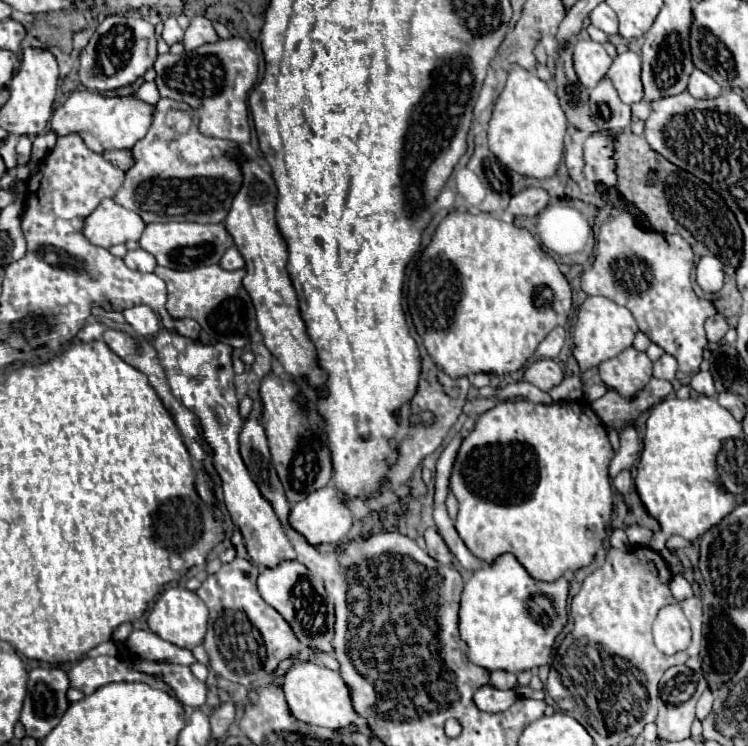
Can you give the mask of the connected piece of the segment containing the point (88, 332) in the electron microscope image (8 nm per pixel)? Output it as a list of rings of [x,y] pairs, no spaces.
[[[95,321],[95,323],[87,323],[87,325],[79,331],[77,339],[79,339],[79,341],[85,341],[85,343],[99,341],[99,339],[101,339],[101,335],[103,335],[103,331],[107,331],[107,329],[109,329],[109,325],[99,323],[99,321]]]

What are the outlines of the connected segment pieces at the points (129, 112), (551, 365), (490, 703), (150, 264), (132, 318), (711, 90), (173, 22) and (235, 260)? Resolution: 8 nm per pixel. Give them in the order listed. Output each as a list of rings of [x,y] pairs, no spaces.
[[[73,91],[67,101],[55,109],[51,119],[51,129],[57,135],[79,131],[87,147],[95,153],[103,153],[105,149],[127,149],[133,147],[139,139],[143,139],[151,127],[155,113],[155,105],[141,101],[135,95],[125,97],[105,97],[93,91]]]
[[[553,359],[535,361],[525,369],[525,381],[533,383],[541,391],[551,391],[553,387],[557,387],[563,381],[563,377],[565,377],[565,373],[561,375],[561,367]]]
[[[483,685],[481,689],[477,689],[477,693],[473,695],[473,703],[487,713],[499,713],[499,711],[507,711],[513,703],[515,703],[517,695],[513,689],[509,691],[501,691],[493,685]]]
[[[135,249],[135,251],[127,251],[127,255],[123,257],[125,265],[143,273],[151,273],[157,267],[157,261],[151,253],[147,253],[145,249]]]
[[[147,305],[131,307],[131,309],[123,311],[123,315],[125,315],[125,321],[127,321],[137,333],[141,333],[143,337],[153,339],[153,337],[157,335],[157,331],[159,331],[159,319],[157,319],[157,315],[155,315],[151,309],[147,309]]]
[[[695,69],[689,77],[689,87],[687,91],[695,97],[695,99],[715,99],[721,95],[721,87],[719,83],[715,83],[707,73]]]
[[[169,17],[165,21],[163,39],[167,41],[167,45],[173,45],[173,43],[181,43],[183,41],[183,29],[177,25],[177,19],[175,17]]]
[[[231,247],[231,249],[223,255],[223,259],[221,259],[219,265],[221,265],[223,269],[227,269],[227,271],[243,269],[243,267],[245,267],[245,259],[243,259],[243,255],[237,251],[237,247]]]

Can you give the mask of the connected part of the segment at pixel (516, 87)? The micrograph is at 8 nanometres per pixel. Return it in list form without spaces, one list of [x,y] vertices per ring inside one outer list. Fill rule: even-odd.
[[[538,61],[535,71],[529,73],[519,65],[509,67],[505,89],[501,91],[501,95],[493,105],[493,115],[489,121],[487,135],[489,135],[489,151],[509,169],[525,177],[547,179],[557,173],[557,167],[563,159],[565,140],[572,140],[570,135],[567,137],[565,134],[571,133],[565,131],[570,129],[572,123],[569,123],[559,105],[555,93],[555,76],[547,66]]]

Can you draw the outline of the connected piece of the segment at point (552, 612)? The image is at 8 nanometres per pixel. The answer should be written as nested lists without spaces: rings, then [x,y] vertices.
[[[509,553],[501,555],[495,559],[495,563],[487,565],[483,563],[481,569],[477,569],[471,579],[465,583],[463,595],[461,595],[461,609],[459,609],[459,633],[461,639],[469,647],[469,659],[471,663],[487,669],[487,671],[511,671],[519,673],[525,669],[535,669],[541,667],[549,661],[555,637],[567,623],[567,589],[569,583],[565,577],[553,581],[553,583],[543,583],[535,581],[525,567]]]

